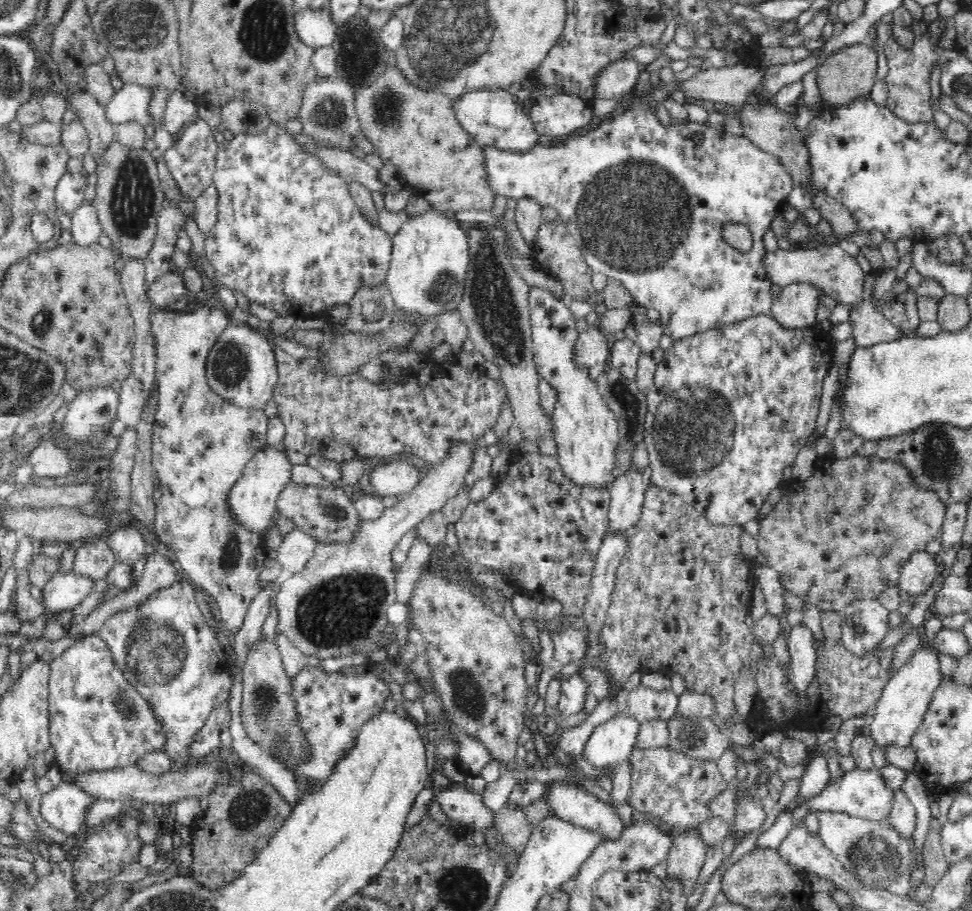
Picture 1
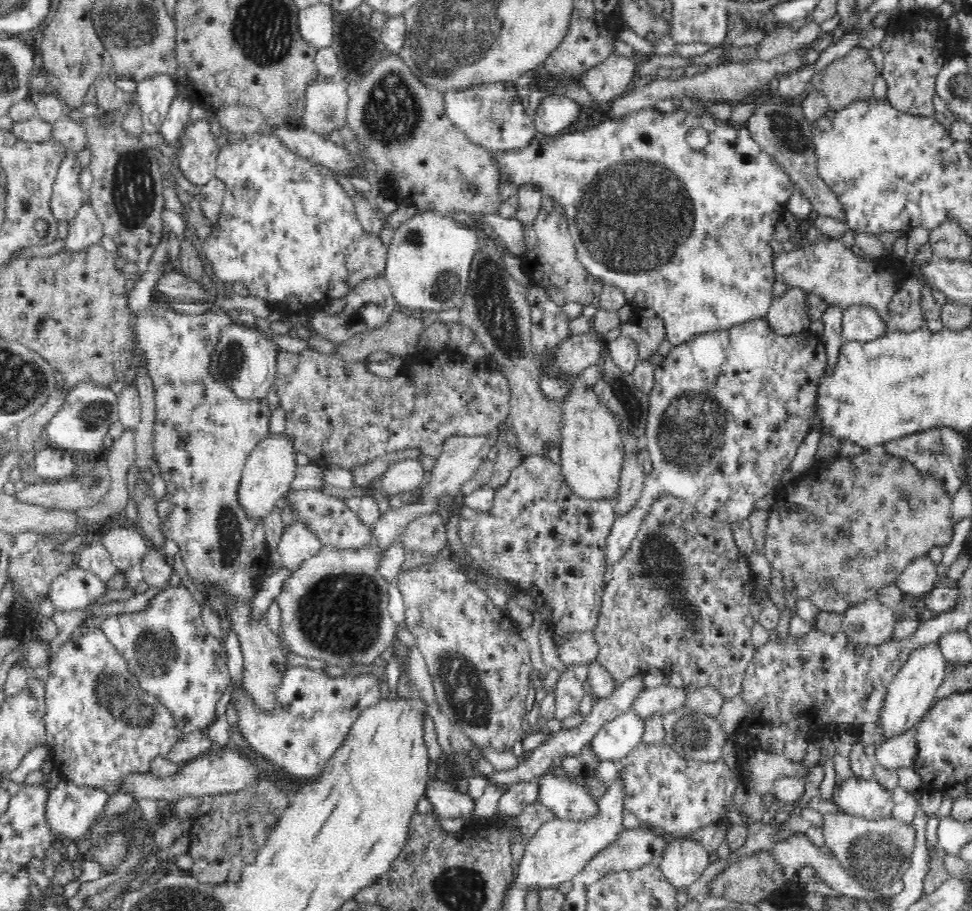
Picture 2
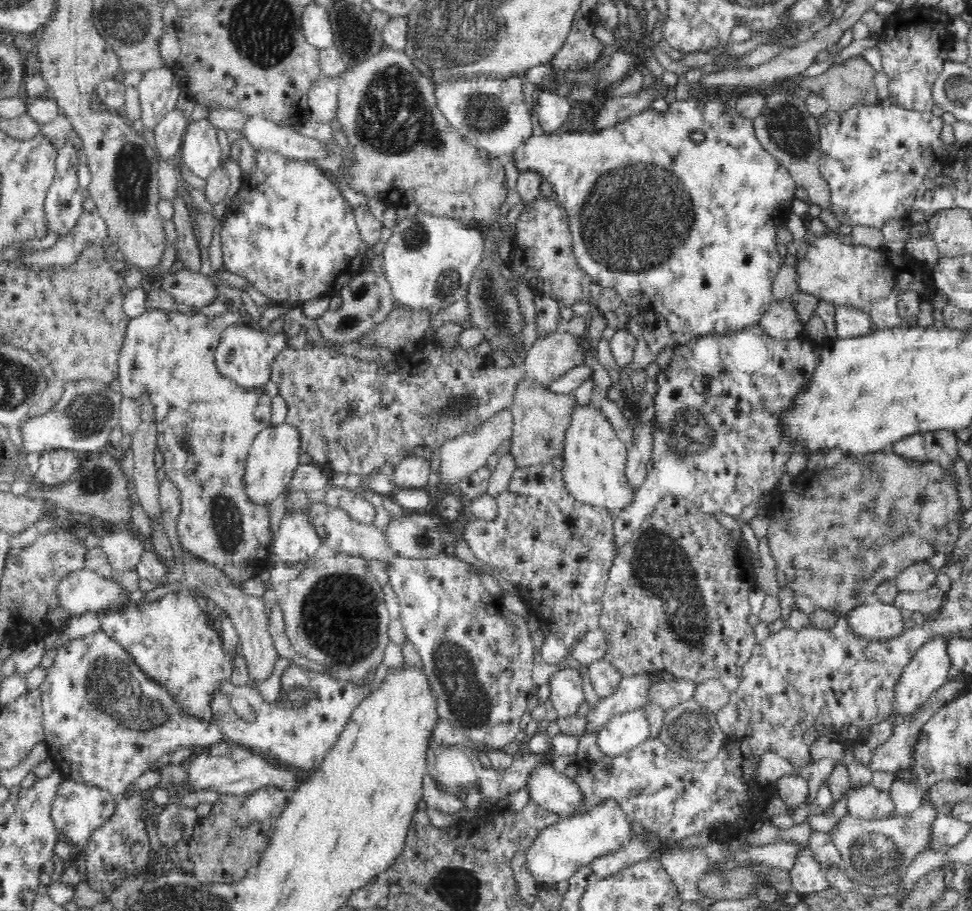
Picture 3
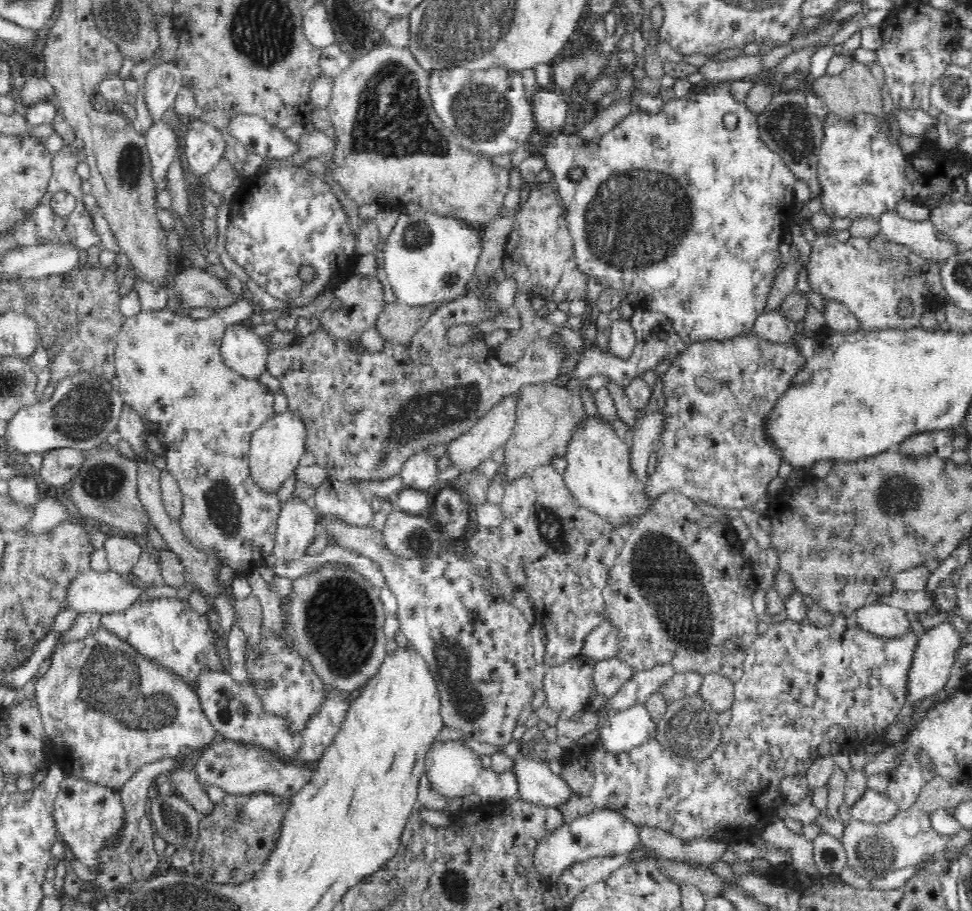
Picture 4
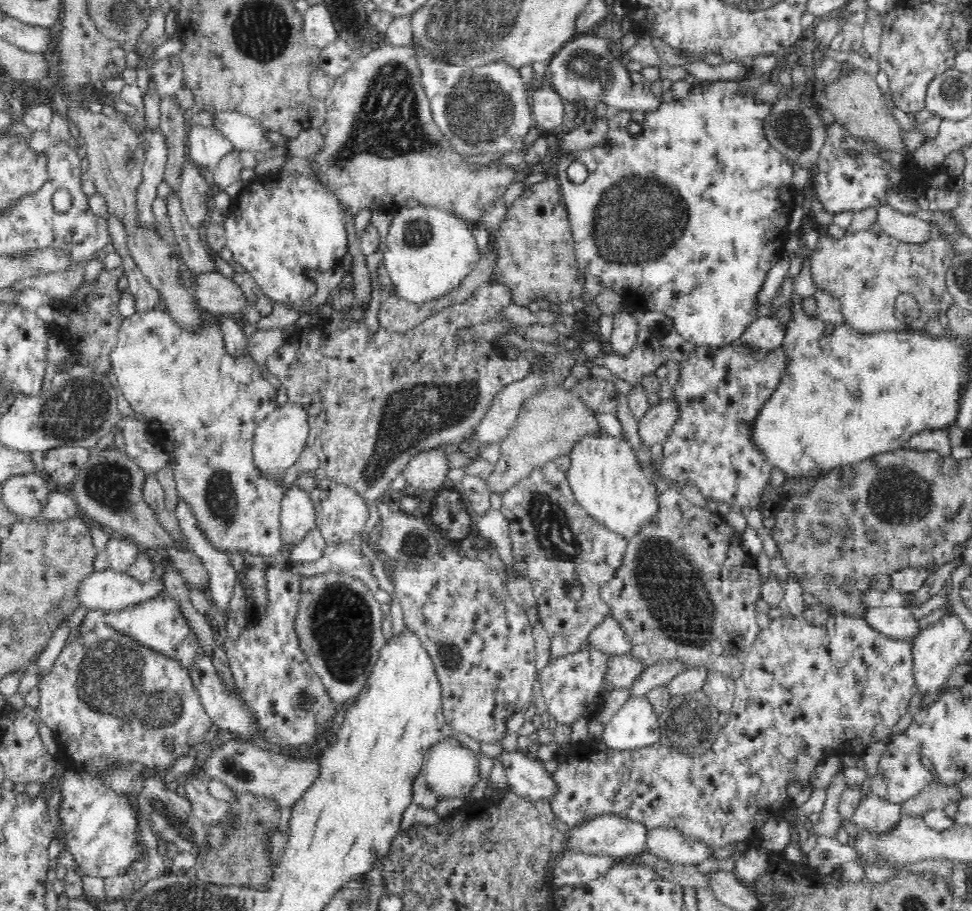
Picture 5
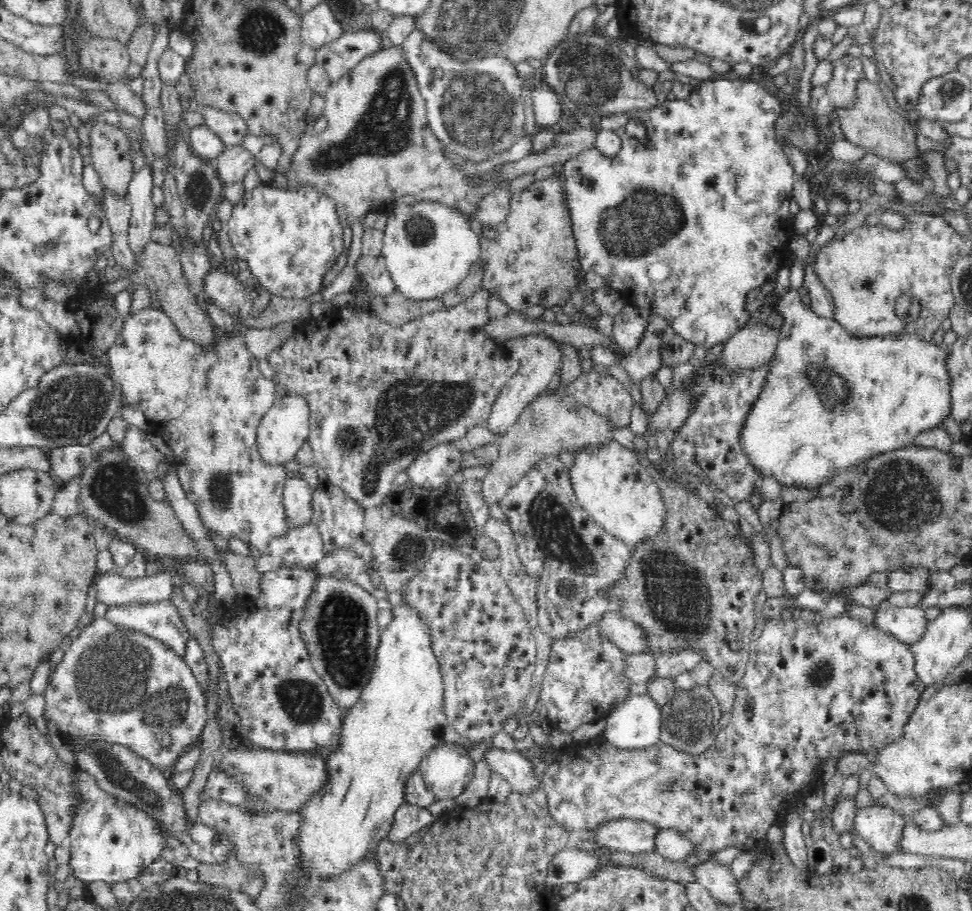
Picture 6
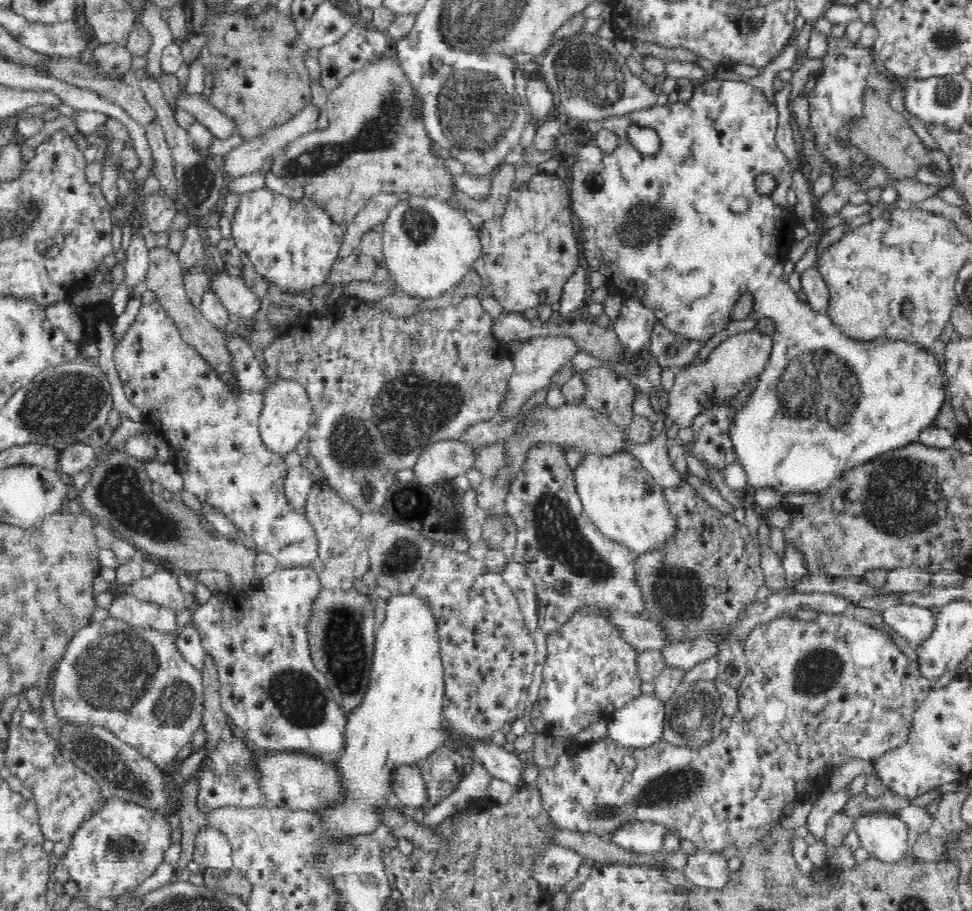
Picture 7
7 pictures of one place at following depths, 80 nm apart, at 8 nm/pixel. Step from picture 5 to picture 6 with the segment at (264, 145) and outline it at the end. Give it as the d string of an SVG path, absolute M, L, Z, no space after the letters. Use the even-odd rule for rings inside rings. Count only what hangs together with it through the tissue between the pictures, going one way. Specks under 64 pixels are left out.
M194 103L187 108L199 110L205 126L209 127L224 145L241 145L244 137L248 135L245 124L238 115Z

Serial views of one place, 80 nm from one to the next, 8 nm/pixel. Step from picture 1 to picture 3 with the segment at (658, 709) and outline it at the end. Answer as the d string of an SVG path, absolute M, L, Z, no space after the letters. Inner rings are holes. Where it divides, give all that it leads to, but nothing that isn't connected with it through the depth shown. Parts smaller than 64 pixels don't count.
M677 677L677 679L670 680L670 682L661 680L650 688L648 702L658 701L667 711L671 706L694 697L696 688L696 681L692 681L688 677Z

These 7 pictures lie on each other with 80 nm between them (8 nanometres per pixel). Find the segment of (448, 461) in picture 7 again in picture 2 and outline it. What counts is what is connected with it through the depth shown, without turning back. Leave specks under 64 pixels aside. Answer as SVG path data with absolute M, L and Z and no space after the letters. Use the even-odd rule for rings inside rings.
M418 458L399 460L381 474L380 484L388 496L396 493L405 495L418 490L425 483L424 474L426 471Z

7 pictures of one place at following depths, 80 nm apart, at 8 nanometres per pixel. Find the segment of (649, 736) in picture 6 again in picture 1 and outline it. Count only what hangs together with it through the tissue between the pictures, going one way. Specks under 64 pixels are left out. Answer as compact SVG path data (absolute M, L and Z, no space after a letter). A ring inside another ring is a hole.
M627 713L609 719L594 729L582 758L594 767L615 767L631 755L640 730L641 722Z

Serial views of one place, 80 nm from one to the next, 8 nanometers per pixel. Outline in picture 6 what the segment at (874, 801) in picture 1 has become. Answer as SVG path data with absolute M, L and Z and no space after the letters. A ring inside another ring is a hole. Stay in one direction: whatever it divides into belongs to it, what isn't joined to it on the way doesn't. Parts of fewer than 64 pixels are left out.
M866 806L857 810L855 826L858 836L870 844L870 848L882 856L890 856L901 850L907 819L895 806Z

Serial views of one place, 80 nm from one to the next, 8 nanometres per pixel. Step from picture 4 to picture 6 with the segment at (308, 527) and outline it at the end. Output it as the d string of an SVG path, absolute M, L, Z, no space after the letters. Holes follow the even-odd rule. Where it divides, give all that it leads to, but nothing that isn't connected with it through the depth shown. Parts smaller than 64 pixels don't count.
M296 472L285 479L283 504L291 524L310 524L312 522L313 495L310 483Z

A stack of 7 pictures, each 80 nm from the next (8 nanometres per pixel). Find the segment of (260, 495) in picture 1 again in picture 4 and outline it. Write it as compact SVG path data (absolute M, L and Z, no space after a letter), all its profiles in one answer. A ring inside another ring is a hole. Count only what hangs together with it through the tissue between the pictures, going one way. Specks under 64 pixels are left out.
M288 408L280 414L271 416L265 420L260 428L257 428L250 441L249 465L252 477L262 485L266 491L278 491L282 482L294 471L305 450L306 425L302 421L300 411L292 411Z

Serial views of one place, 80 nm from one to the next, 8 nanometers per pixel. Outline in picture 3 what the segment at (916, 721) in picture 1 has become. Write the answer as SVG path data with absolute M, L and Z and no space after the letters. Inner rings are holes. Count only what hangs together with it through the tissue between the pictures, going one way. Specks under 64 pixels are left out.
M934 635L930 637L926 644L913 655L913 658L905 666L900 682L897 684L897 703L892 718L896 716L906 716L918 710L941 686L944 686L948 679L948 670L952 666L949 654L950 637L954 635Z

